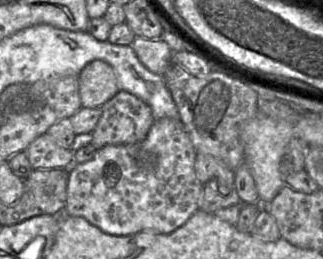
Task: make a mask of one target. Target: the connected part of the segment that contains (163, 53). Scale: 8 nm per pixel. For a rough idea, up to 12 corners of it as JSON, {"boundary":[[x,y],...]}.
{"boundary":[[135,37],[139,61],[163,76],[173,51],[159,39]]}

